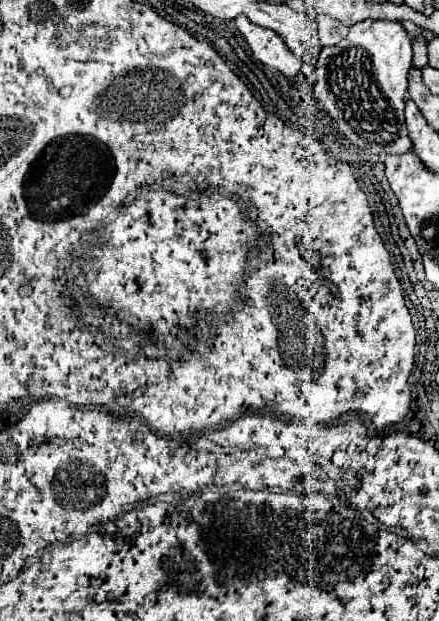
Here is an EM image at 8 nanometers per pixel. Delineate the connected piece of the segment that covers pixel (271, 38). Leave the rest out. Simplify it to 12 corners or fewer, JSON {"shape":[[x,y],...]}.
{"shape":[[238,16],[256,60],[288,78],[302,68],[278,32]]}

